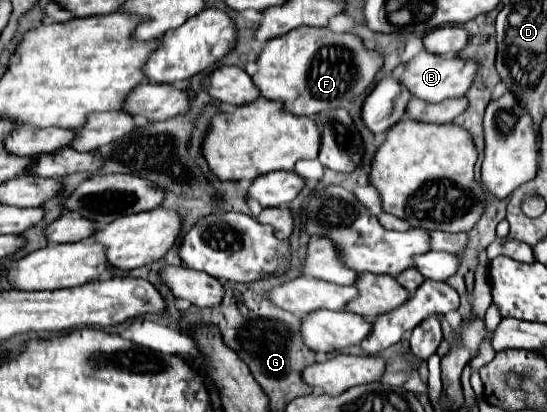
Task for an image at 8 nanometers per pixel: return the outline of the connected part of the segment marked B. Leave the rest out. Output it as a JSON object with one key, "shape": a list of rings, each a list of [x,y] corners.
{"shape":[[[420,52],[412,60],[408,60],[402,68],[398,68],[398,82],[406,86],[406,90],[424,100],[424,102],[442,102],[446,98],[464,96],[476,76],[476,62],[474,60],[460,60],[456,56],[444,58],[430,52]]]}

